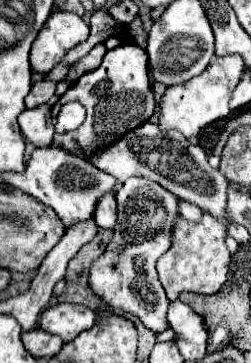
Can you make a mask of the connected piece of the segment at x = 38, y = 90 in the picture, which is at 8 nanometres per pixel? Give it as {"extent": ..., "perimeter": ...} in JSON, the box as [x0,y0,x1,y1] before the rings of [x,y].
{"extent":[26,80,56,108],"perimeter":[[[42,80],[42,82],[32,84],[30,94],[26,96],[26,108],[36,108],[36,106],[48,102],[54,96],[54,88],[56,88],[56,84],[50,80]]]}

